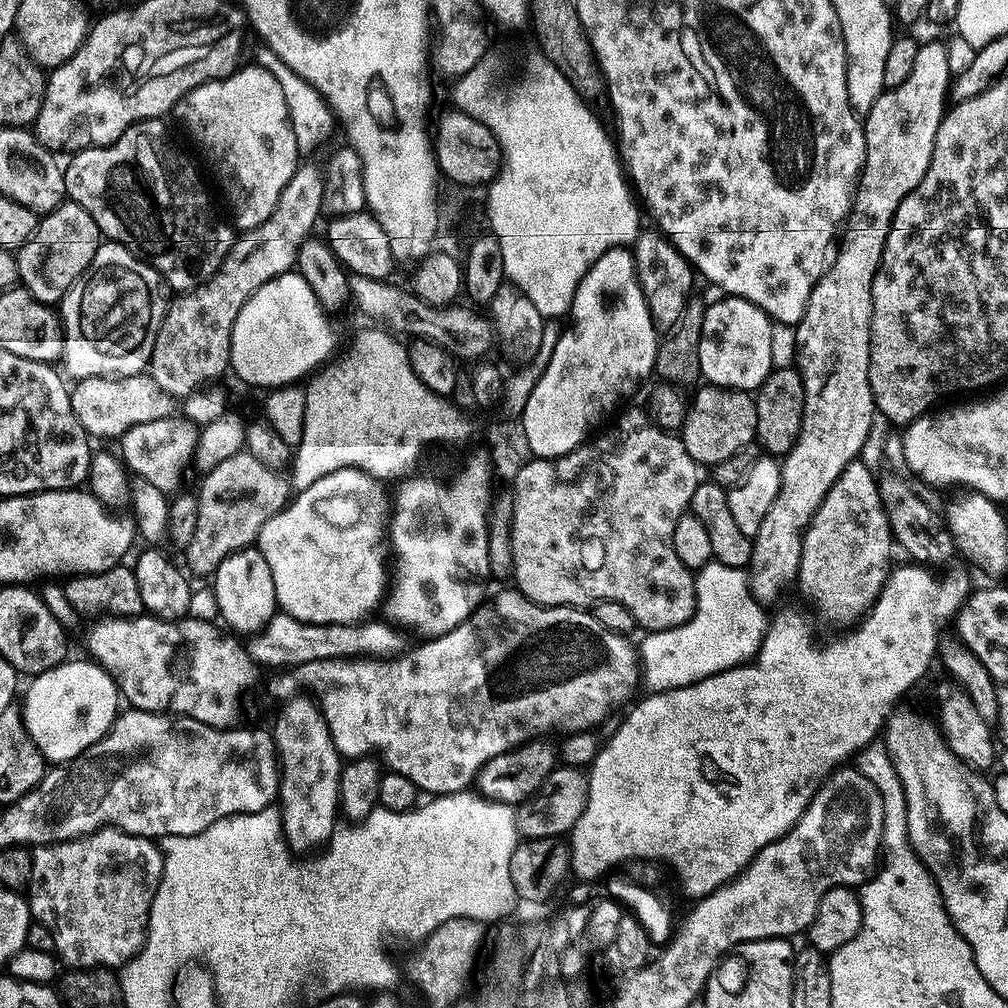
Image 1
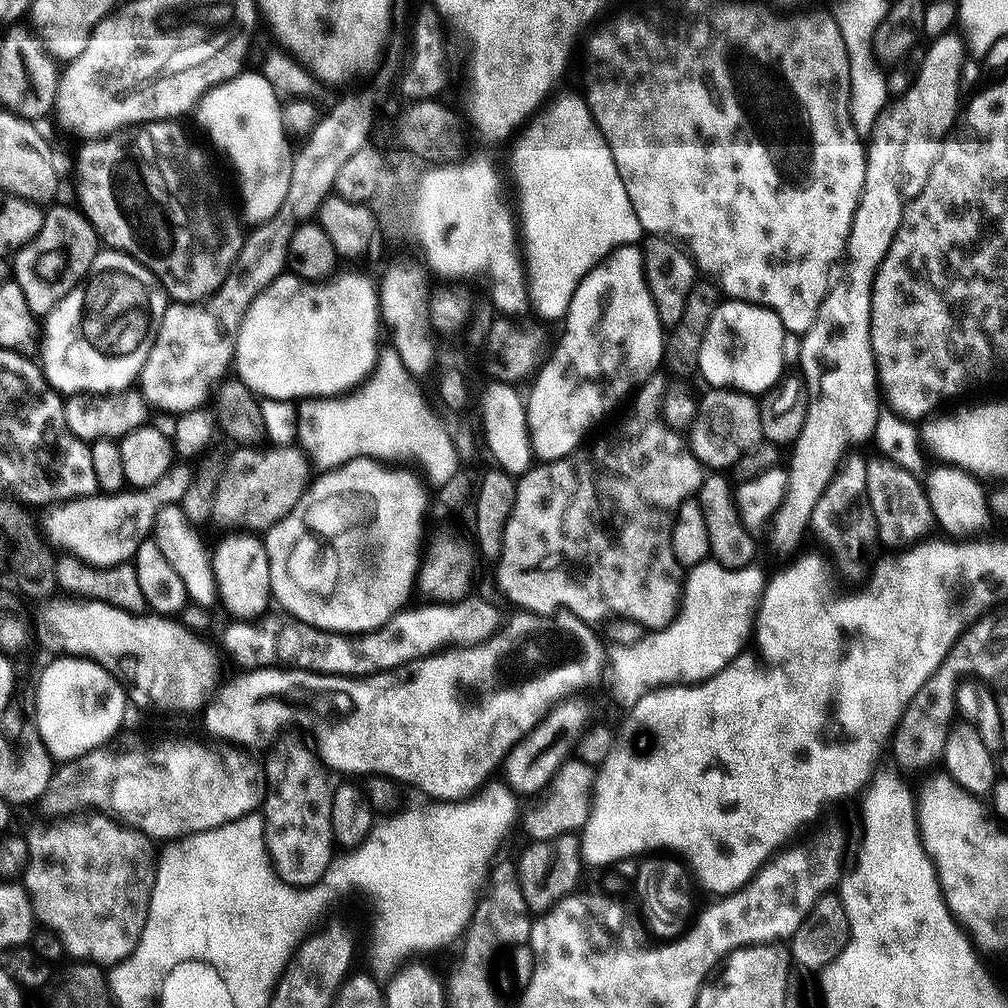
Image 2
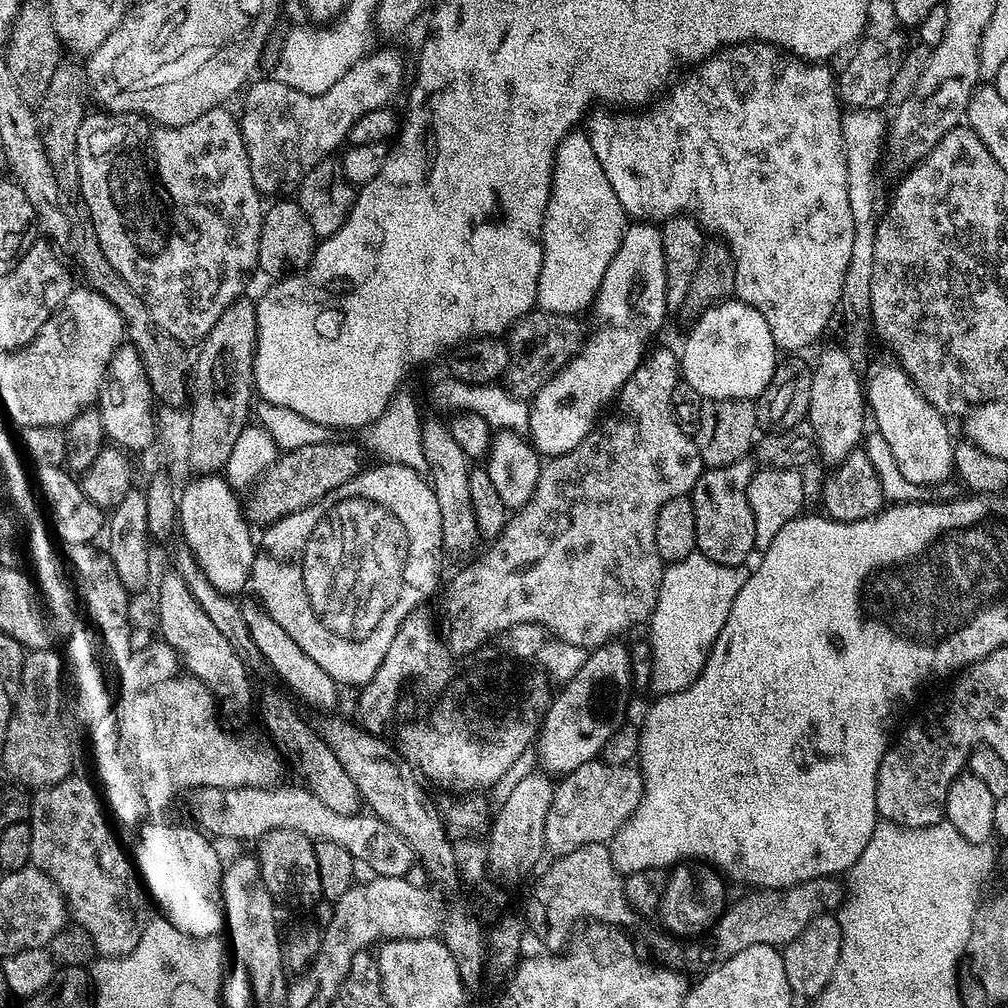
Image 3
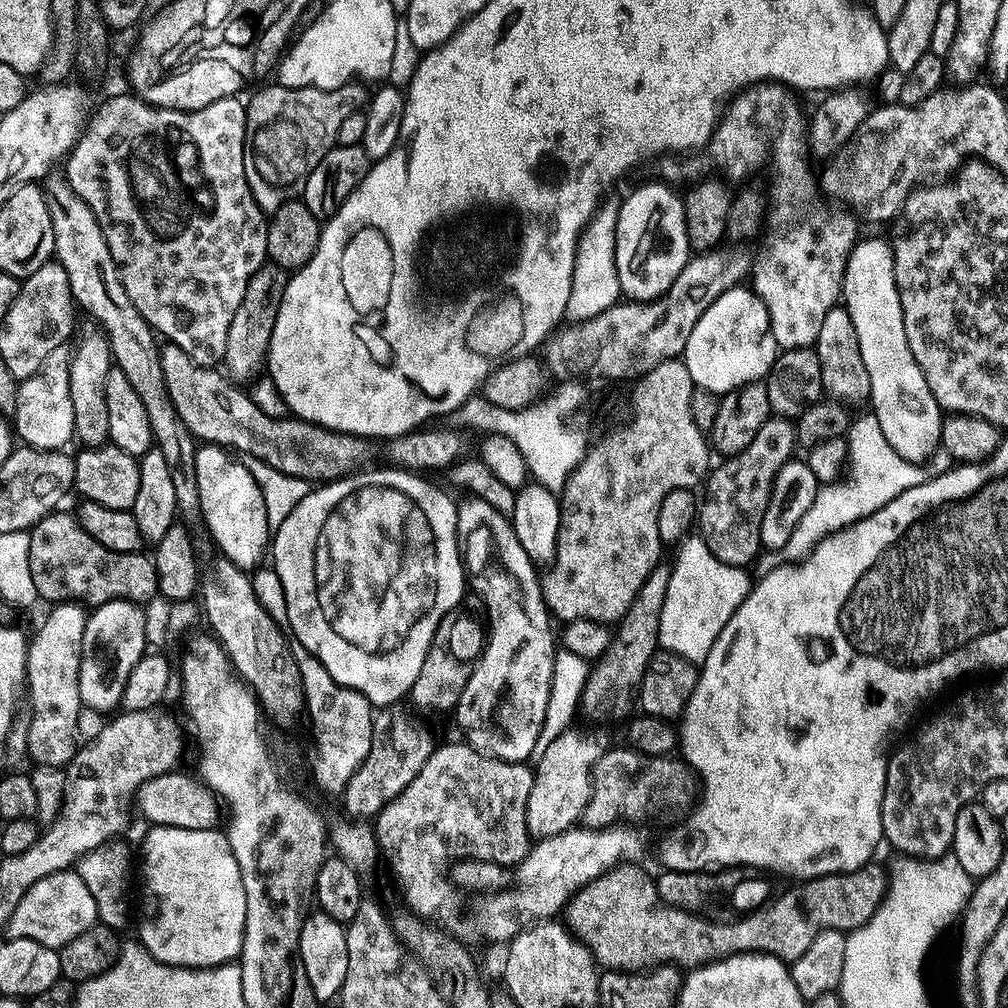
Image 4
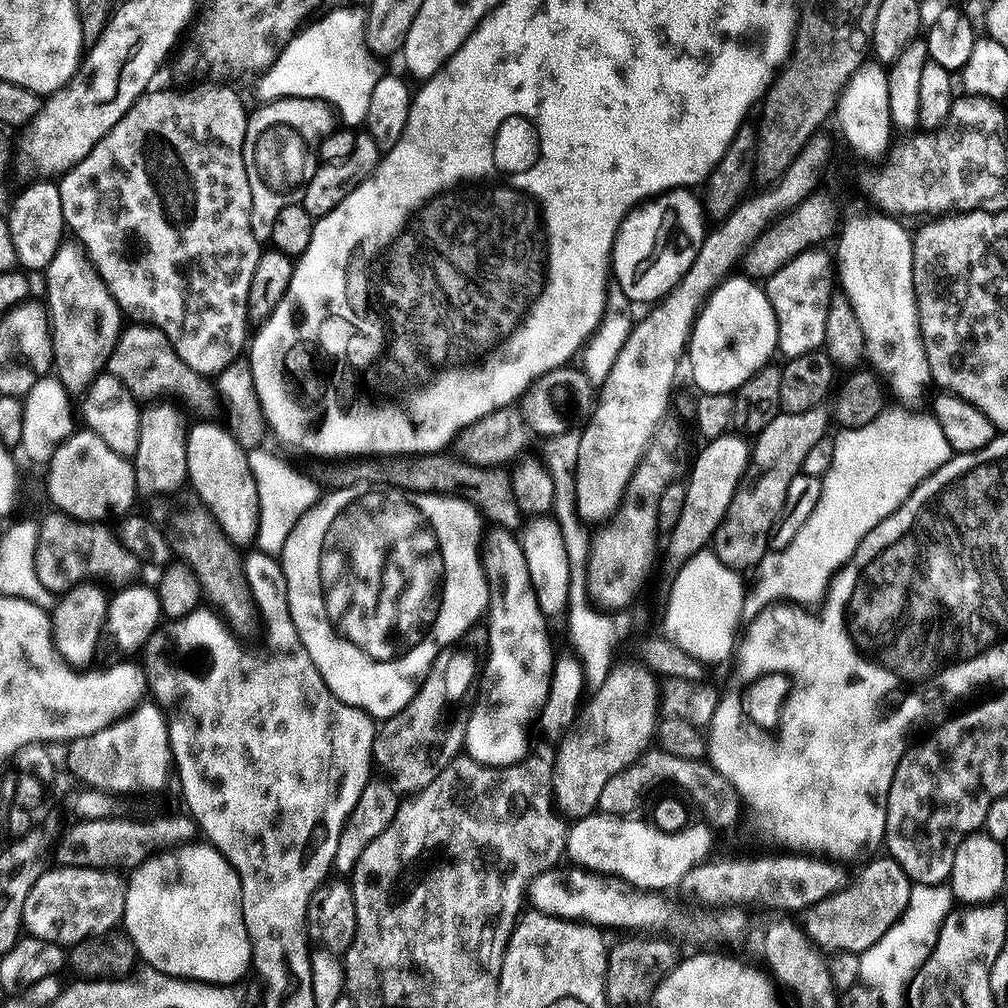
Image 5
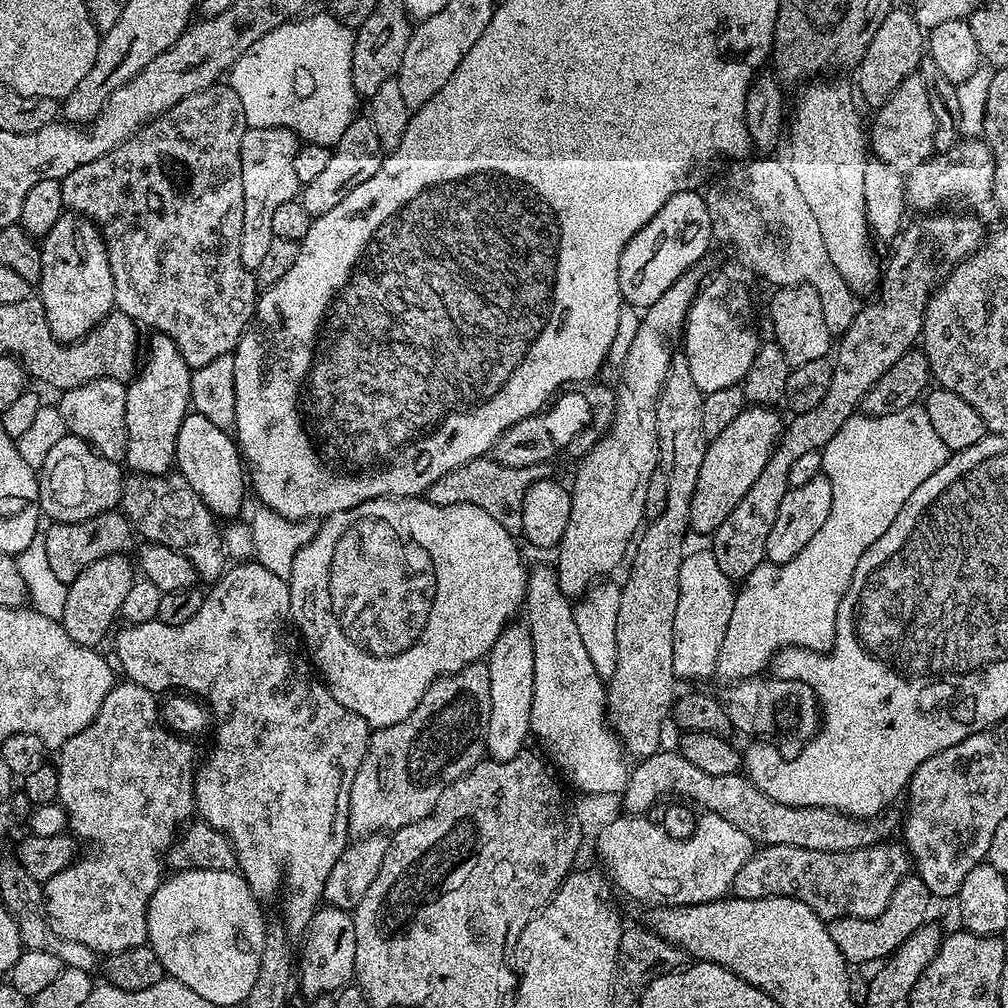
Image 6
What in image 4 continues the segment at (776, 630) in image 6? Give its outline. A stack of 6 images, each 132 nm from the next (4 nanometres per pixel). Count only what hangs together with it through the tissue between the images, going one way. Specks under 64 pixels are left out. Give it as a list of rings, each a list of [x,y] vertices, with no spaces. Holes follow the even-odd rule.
[[[865,414],[857,420],[855,417],[849,423],[846,439],[848,441],[846,475],[833,483],[820,484],[817,487],[814,502],[810,502],[810,510],[802,514],[802,522],[794,526],[790,542],[786,542],[786,546],[782,546],[779,552],[765,551],[755,561],[754,568],[757,568],[757,573],[763,574],[781,564],[799,561],[807,556],[820,540],[850,526],[856,520],[882,510],[886,502],[898,498],[898,494],[918,486],[926,478],[926,472],[923,472],[925,469],[921,465],[912,464],[906,458],[902,458],[894,450],[894,446],[886,442],[886,434],[882,434],[882,426],[878,426],[876,416]]]

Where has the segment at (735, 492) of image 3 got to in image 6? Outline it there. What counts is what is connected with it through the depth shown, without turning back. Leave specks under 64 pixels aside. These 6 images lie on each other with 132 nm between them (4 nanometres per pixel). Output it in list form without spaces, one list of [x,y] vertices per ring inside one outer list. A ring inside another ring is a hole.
[[[937,210],[931,214],[921,215],[916,218],[920,220],[914,221],[912,225],[909,223],[901,231],[894,244],[896,249],[893,250],[892,257],[888,260],[888,268],[886,264],[882,272],[880,287],[882,286],[883,289],[880,297],[873,304],[865,303],[861,307],[854,322],[850,322],[850,326],[839,337],[838,343],[835,345],[834,371],[826,398],[822,398],[822,402],[818,402],[818,406],[814,406],[814,410],[806,410],[793,415],[791,417],[793,420],[787,421],[779,444],[773,448],[772,456],[766,462],[766,470],[762,470],[762,474],[758,474],[758,482],[754,482],[754,486],[750,486],[750,490],[746,490],[746,498],[742,498],[742,502],[738,502],[738,506],[734,506],[734,510],[730,510],[730,518],[726,518],[726,522],[722,522],[722,526],[718,526],[718,530],[711,533],[710,551],[714,562],[718,562],[722,574],[729,576],[732,581],[744,581],[759,564],[765,563],[766,537],[769,536],[770,529],[774,527],[774,518],[778,518],[778,506],[782,506],[782,498],[786,498],[788,493],[790,466],[794,466],[794,462],[801,454],[807,454],[810,450],[815,452],[823,450],[830,442],[830,438],[834,438],[834,434],[838,434],[838,430],[842,430],[845,422],[851,416],[857,415],[864,395],[907,352],[913,351],[915,344],[912,343],[915,340],[917,343],[921,339],[924,330],[924,311],[940,281],[945,280],[959,264],[964,263],[984,243],[986,231],[984,232],[985,225],[980,217],[975,214],[959,216],[956,212],[959,211]]]

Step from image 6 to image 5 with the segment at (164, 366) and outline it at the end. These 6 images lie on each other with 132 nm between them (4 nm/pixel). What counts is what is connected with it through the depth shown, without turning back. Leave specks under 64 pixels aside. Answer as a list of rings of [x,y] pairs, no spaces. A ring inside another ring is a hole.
[[[152,402],[140,409],[138,450],[130,457],[137,493],[168,496],[171,492],[179,493],[181,491],[179,488],[188,484],[186,466],[188,428],[186,423],[184,424],[185,413],[179,407],[176,407],[177,409],[174,407],[176,406],[170,402]]]

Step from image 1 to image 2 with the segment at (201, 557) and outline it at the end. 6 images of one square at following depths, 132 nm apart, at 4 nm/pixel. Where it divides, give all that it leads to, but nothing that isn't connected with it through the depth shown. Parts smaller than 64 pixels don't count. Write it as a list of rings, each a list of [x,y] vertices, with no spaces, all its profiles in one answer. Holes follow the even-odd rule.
[[[240,446],[235,451],[220,473],[218,494],[214,494],[215,515],[232,528],[270,529],[294,510],[308,489],[309,458],[300,446],[268,446],[265,452],[260,446]]]

